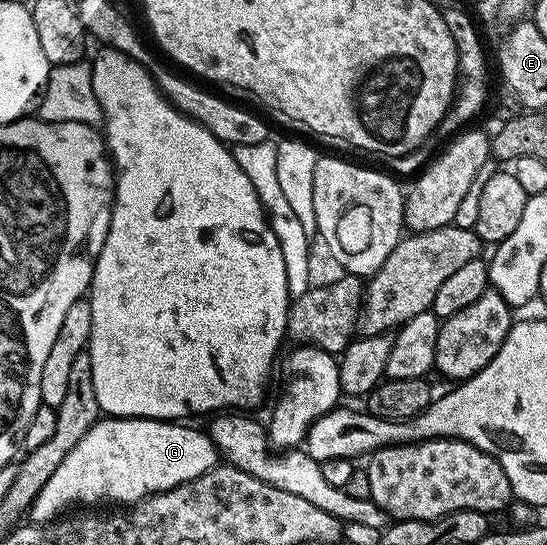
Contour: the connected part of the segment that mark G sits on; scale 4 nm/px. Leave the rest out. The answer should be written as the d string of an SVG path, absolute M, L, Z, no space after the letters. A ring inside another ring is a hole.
M102 417L96 425L83 433L83 439L59 461L59 467L47 481L27 512L33 523L51 523L62 513L68 512L76 503L81 505L101 505L97 503L113 503L109 505L132 505L149 495L158 495L161 491L170 491L184 483L195 481L212 467L218 466L219 456L209 435L204 431L196 431L193 427L185 427L184 422L167 419L114 419Z

